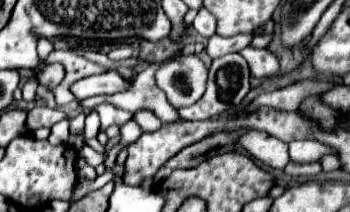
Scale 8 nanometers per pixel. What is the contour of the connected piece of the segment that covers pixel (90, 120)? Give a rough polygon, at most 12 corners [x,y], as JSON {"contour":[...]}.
{"contour":[[92,110],[86,116],[85,139],[97,137],[100,127],[100,118]]}

